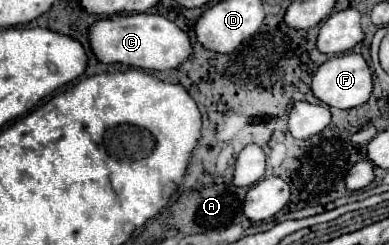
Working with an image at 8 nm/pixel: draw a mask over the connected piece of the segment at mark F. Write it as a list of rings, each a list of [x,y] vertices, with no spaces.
[[[355,53],[335,55],[335,57],[327,59],[323,65],[319,65],[319,69],[313,75],[313,83],[311,83],[313,95],[321,103],[325,103],[329,107],[337,107],[337,109],[353,109],[353,107],[365,103],[371,95],[371,89],[373,89],[371,69],[369,69],[367,61]]]

